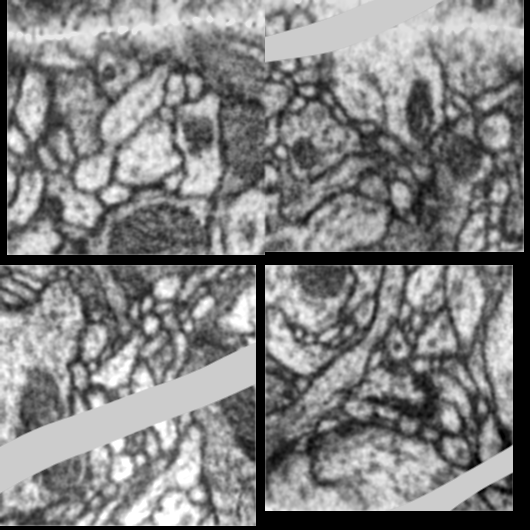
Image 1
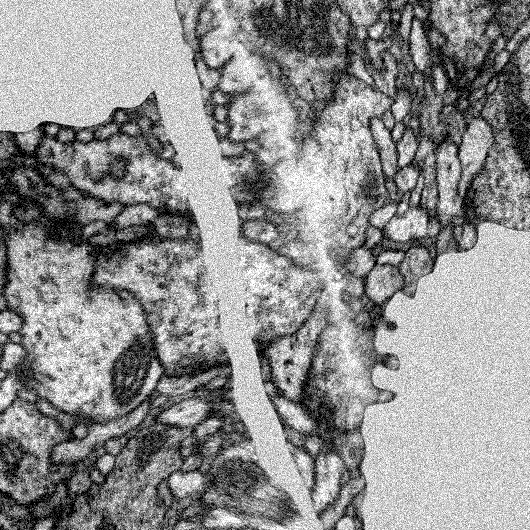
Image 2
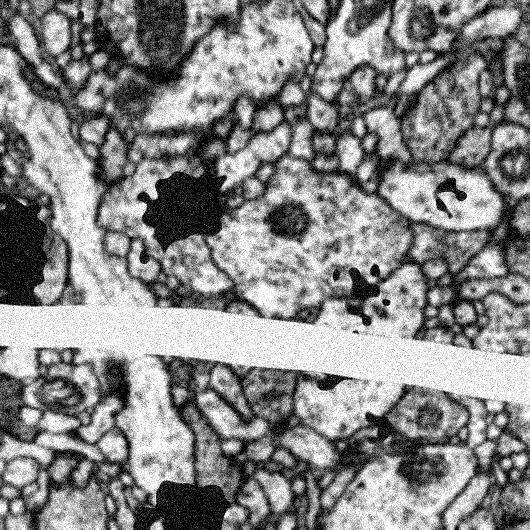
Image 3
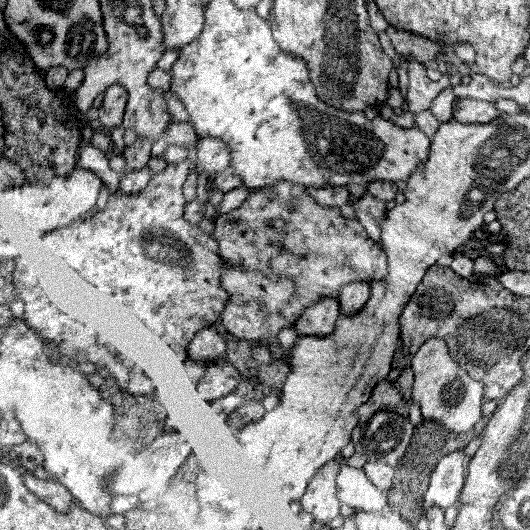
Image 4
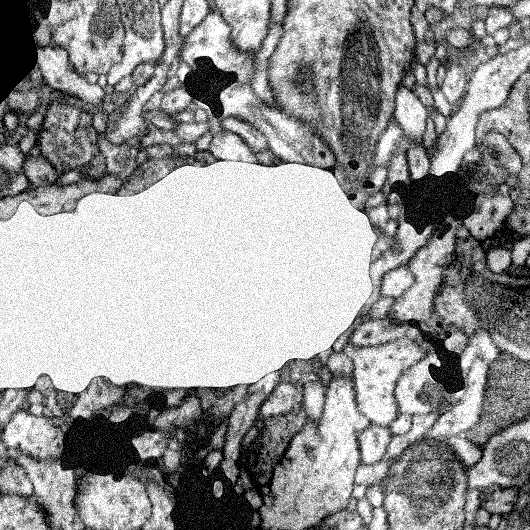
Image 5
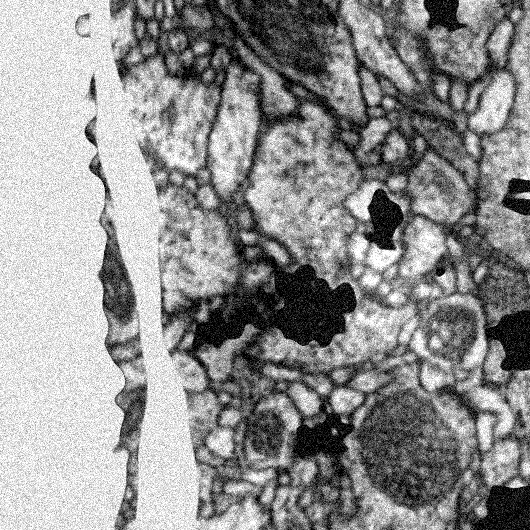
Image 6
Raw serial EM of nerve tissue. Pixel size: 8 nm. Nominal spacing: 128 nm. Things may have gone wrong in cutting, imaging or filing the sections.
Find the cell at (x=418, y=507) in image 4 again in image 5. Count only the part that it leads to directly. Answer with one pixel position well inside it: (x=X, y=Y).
(x=512, y=391)

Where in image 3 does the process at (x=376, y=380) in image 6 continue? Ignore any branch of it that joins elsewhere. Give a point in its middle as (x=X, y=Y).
(x=78, y=376)

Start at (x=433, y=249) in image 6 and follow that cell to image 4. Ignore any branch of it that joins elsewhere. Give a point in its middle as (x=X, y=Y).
(x=493, y=329)

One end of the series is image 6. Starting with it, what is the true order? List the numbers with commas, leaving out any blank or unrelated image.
6, 2, 1, 5, 3, 4

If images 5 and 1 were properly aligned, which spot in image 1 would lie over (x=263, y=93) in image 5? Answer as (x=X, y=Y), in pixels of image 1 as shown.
(x=483, y=353)

